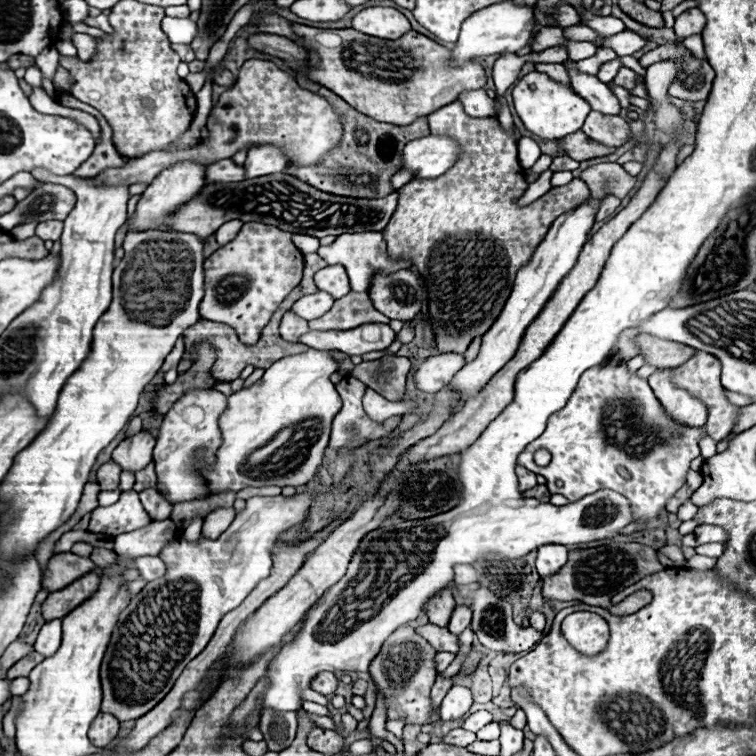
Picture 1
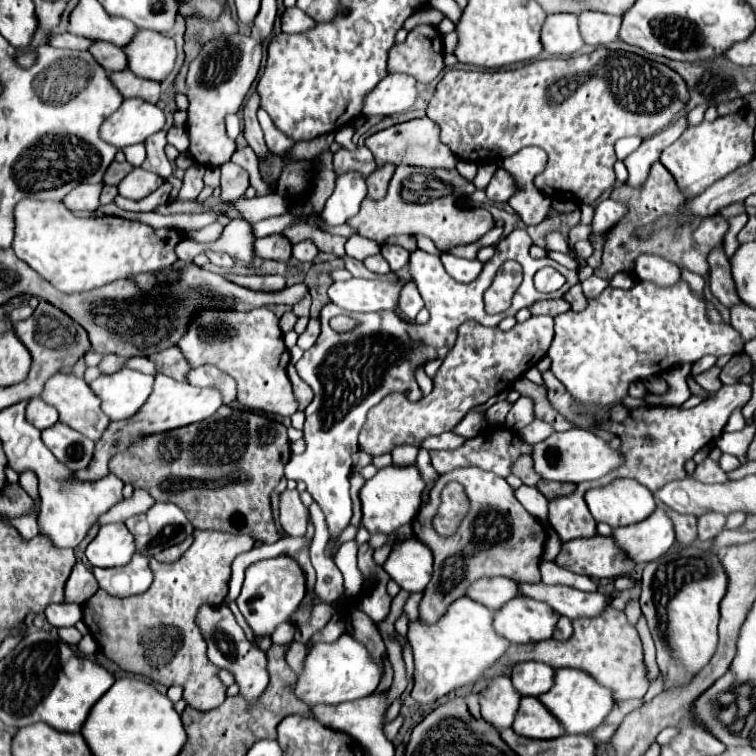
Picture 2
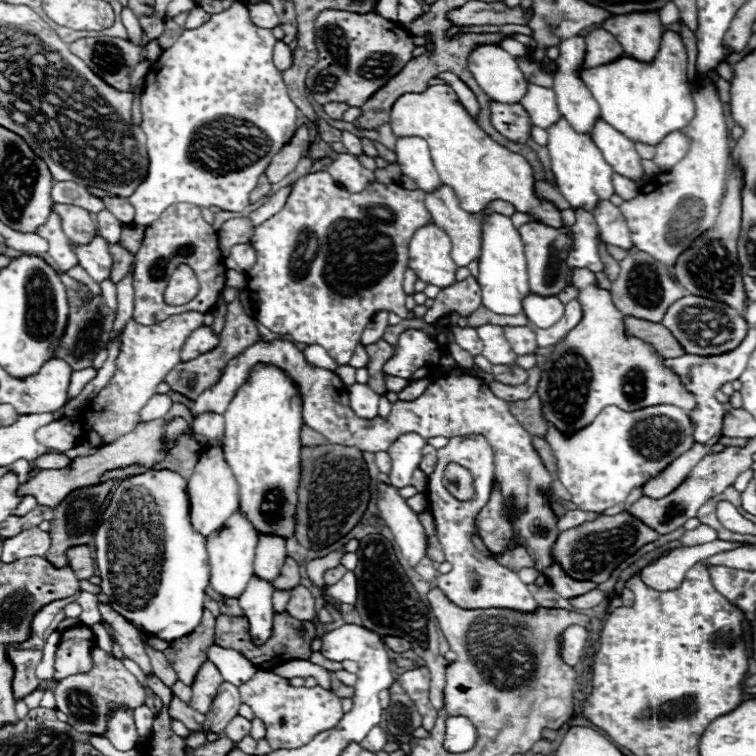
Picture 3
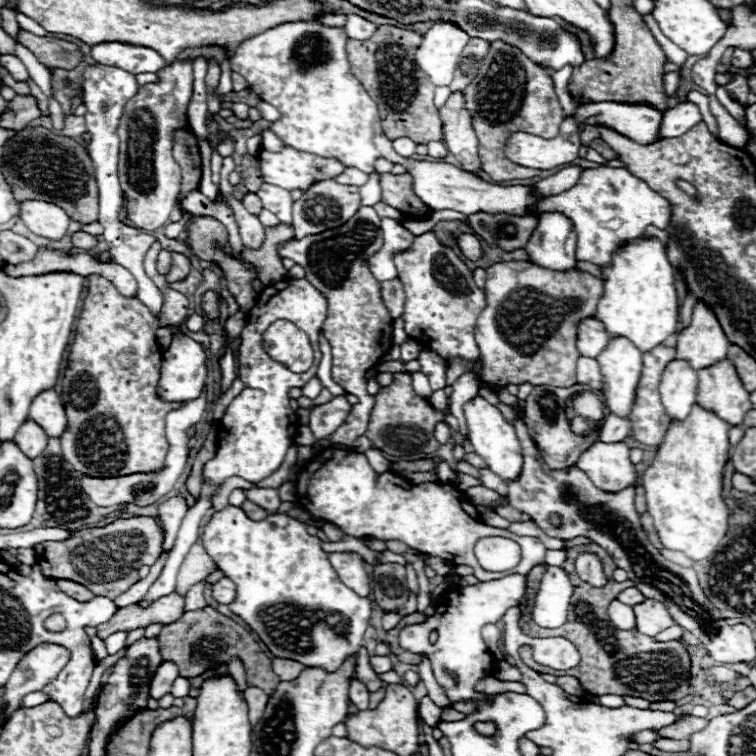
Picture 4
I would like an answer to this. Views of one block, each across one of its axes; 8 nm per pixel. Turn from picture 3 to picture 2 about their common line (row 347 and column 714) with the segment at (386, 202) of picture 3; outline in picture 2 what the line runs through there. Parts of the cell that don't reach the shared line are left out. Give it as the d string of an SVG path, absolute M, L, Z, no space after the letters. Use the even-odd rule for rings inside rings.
M640 280L630 290L606 288L598 298L588 300L588 306L582 312L568 310L554 318L554 340L548 350L552 358L554 376L566 386L572 398L582 408L610 408L622 404L622 398L628 396L628 388L636 380L646 380L658 372L664 372L672 366L696 362L706 354L712 356L732 356L742 352L742 336L730 324L714 324L706 318L706 302L694 298L694 292L686 282L678 280L674 286L662 288L654 282Z

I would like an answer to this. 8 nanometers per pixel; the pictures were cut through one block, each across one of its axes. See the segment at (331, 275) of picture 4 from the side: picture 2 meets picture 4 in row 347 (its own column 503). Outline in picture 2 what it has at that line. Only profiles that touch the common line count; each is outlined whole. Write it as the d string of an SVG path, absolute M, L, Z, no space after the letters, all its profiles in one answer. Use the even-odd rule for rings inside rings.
M532 316L526 322L516 324L508 332L502 332L496 326L488 328L488 326L482 326L478 322L464 322L458 328L458 340L456 340L454 348L450 350L450 354L446 356L446 360L442 362L442 366L434 378L434 390L430 392L430 396L426 396L418 402L410 402L406 396L402 396L398 392L386 396L378 406L374 406L368 412L368 420L360 432L360 448L364 452L368 452L370 456L380 456L380 454L392 452L396 446L402 446L402 444L418 446L428 436L436 436L436 434L452 430L466 416L466 412L472 406L478 406L478 404L486 402L488 398L498 396L500 392L512 388L512 384L528 368L536 366L536 362L546 356L552 338L554 338L554 320L550 316Z

